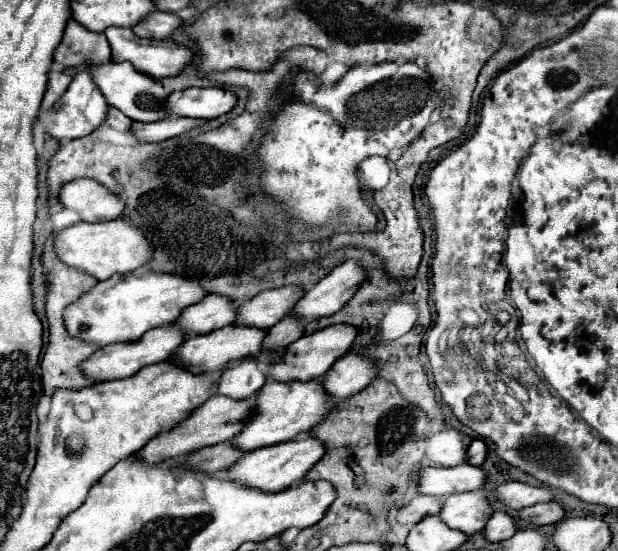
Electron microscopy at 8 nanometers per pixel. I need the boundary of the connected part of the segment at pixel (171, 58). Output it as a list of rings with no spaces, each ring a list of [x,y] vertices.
[[[111,27],[105,29],[105,35],[109,39],[111,51],[113,51],[113,61],[115,63],[123,63],[129,61],[133,63],[133,67],[149,77],[155,79],[165,79],[165,77],[177,77],[185,71],[185,67],[191,63],[193,59],[193,51],[181,43],[175,43],[171,39],[167,41],[151,41],[151,39],[141,39],[137,37],[131,29],[127,27]]]

